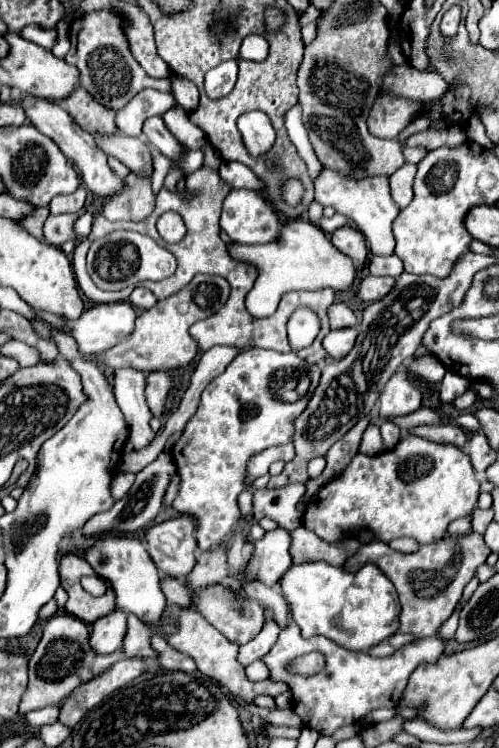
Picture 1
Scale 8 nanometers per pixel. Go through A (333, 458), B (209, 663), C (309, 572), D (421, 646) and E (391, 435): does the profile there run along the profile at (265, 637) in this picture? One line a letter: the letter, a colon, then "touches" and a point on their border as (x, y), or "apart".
A: apart
B: touches (238, 659)
C: apart
D: touches (272, 645)
E: apart

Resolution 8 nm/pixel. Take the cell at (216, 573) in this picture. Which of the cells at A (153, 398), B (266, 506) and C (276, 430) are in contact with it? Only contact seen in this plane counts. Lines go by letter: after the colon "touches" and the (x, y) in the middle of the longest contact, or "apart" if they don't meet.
A: apart
B: apart
C: touches (212, 549)

